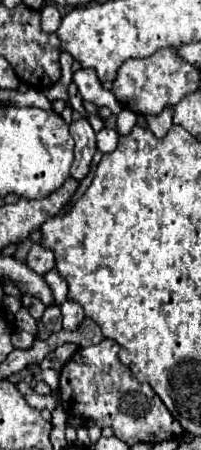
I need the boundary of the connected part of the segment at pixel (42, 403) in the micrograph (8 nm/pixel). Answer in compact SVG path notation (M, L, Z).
M18 383L16 387L22 391L22 395L26 395L26 401L28 401L34 409L38 409L38 411L42 411L42 409L53 411L59 404L59 396L57 393L38 395L38 393L34 393L26 383Z

